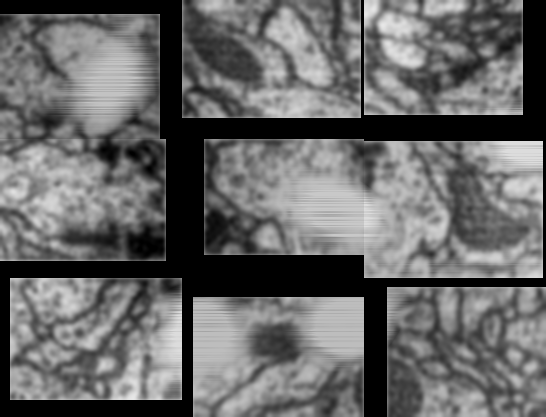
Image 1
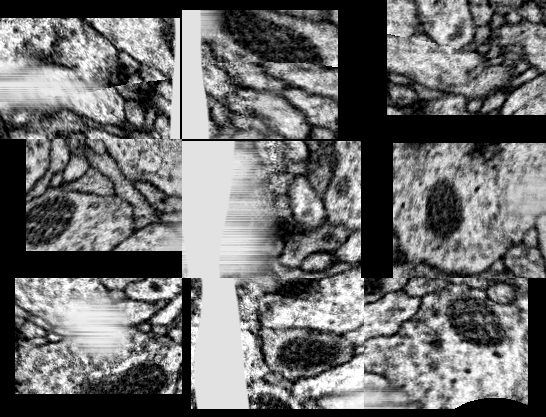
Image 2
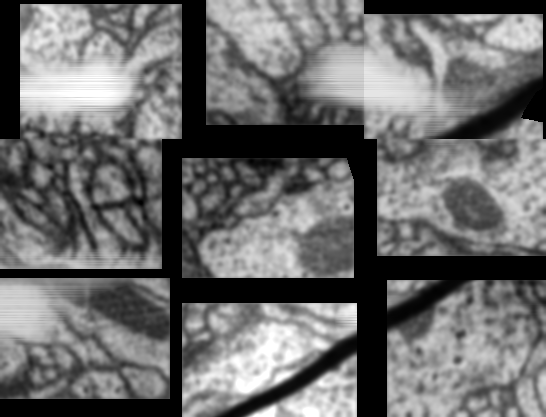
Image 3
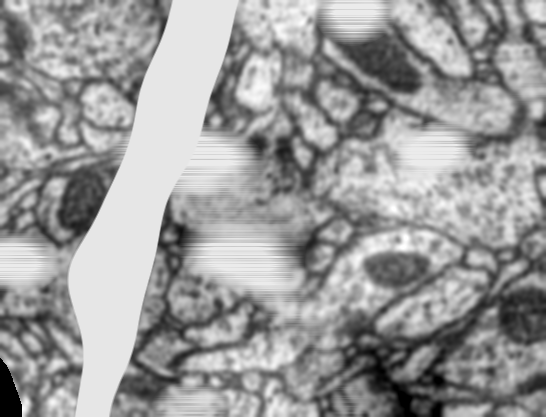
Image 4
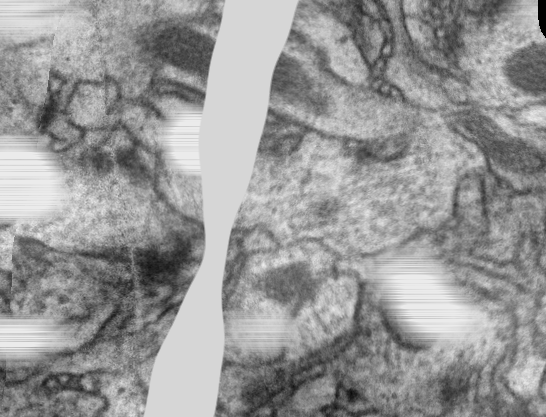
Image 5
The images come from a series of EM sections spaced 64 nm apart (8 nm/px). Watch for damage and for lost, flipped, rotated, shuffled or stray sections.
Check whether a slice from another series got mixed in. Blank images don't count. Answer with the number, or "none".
none

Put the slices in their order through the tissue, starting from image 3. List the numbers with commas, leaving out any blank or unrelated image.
3, 2, 1, 5, 4

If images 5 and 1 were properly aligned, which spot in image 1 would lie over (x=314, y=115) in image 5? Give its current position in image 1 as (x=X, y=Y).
(x=282, y=111)

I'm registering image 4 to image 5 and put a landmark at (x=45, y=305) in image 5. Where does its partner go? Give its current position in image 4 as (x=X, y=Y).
(x=197, y=296)

